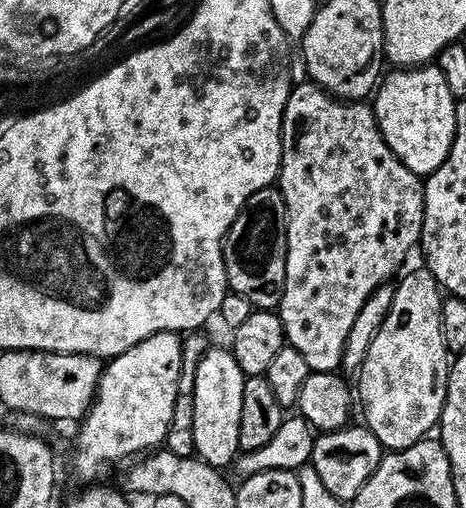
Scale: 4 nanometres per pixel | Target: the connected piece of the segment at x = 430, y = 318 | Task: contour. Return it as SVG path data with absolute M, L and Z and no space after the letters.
M420 269L420 271L411 271L400 282L396 282L395 296L392 299L392 307L389 309L384 321L381 322L380 327L376 331L376 335L373 337L371 344L368 347L368 352L365 353L364 363L357 372L357 378L359 378L359 391L357 387L357 399L363 402L363 419L368 431L372 431L377 437L377 441L387 451L400 451L405 449L409 445L413 445L417 440L430 436L432 432L436 430L439 418L443 412L443 402L447 396L447 373L449 370L449 352L445 341L443 340L443 334L441 333L441 305L443 299L441 298L441 288L439 282L433 277L433 273L426 269Z

